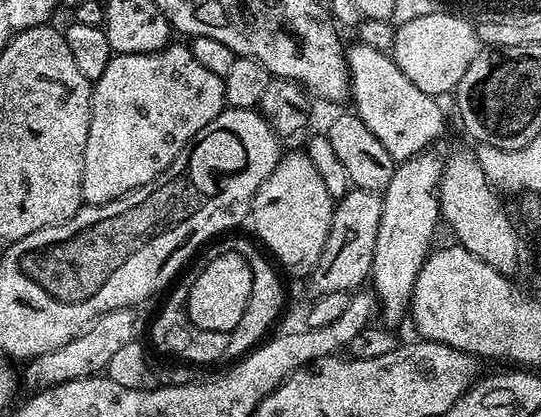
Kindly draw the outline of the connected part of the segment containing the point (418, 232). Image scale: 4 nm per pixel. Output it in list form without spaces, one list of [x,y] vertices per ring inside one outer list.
[[[430,148],[412,154],[405,162],[394,165],[393,175],[381,194],[383,216],[379,216],[379,237],[375,239],[375,260],[371,289],[379,299],[379,314],[384,325],[400,327],[413,301],[413,285],[434,245],[433,233],[442,221],[439,187],[443,169],[442,155]]]

